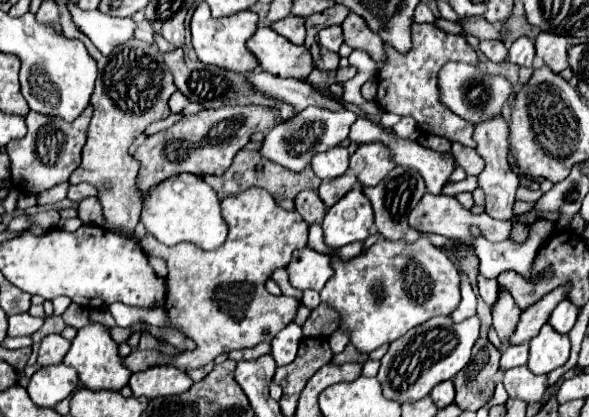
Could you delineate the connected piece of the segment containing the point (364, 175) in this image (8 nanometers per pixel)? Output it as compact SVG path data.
M384 142L360 144L350 156L350 168L362 186L376 186L394 166L392 152Z

